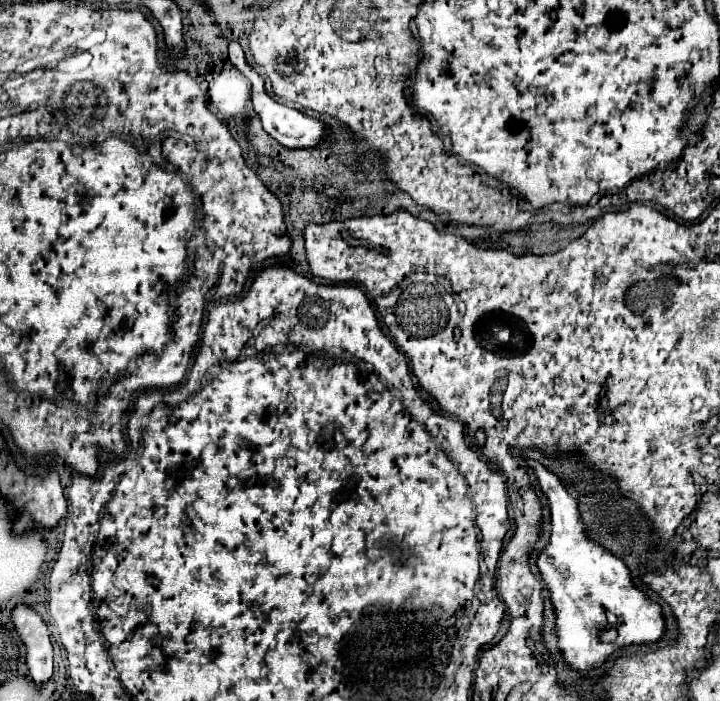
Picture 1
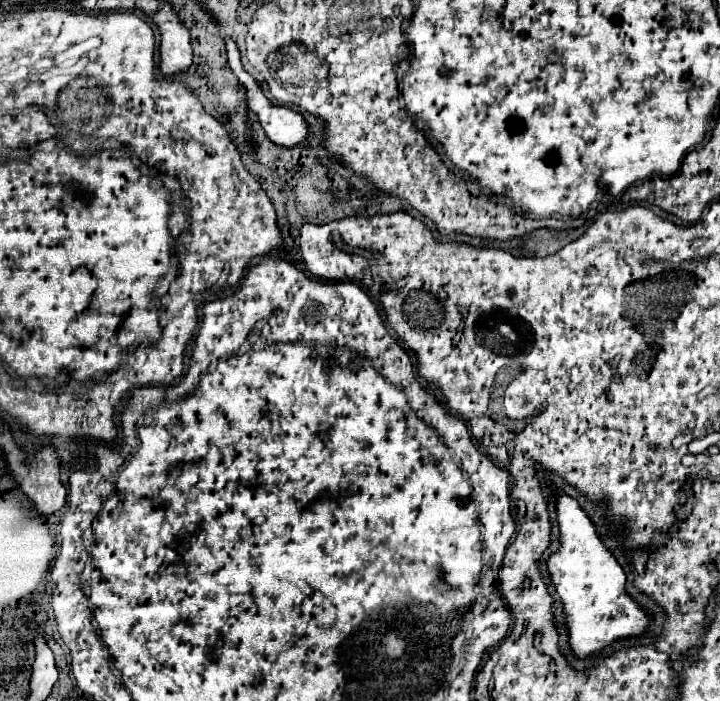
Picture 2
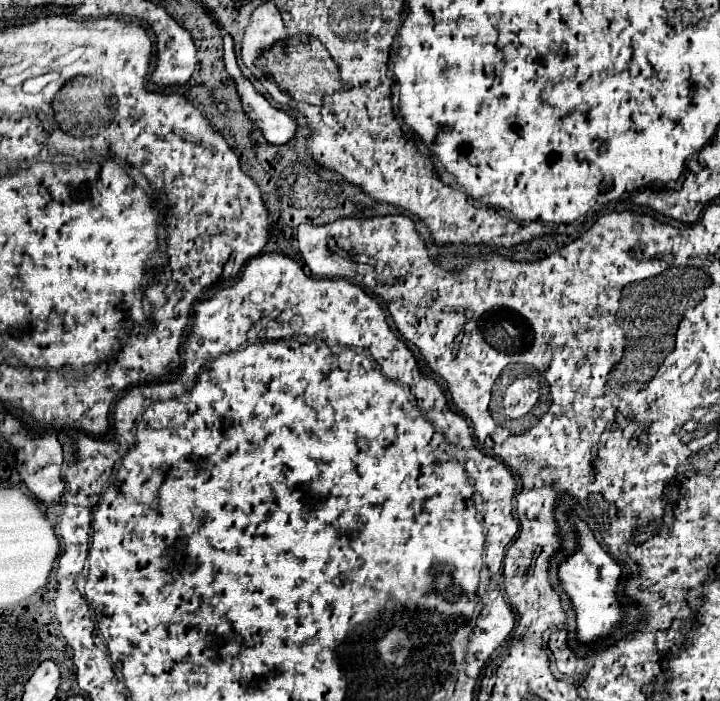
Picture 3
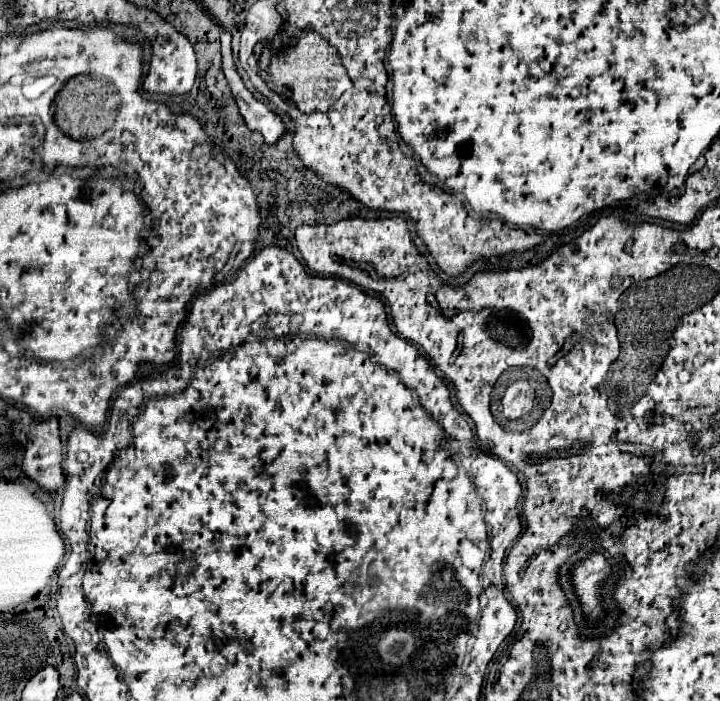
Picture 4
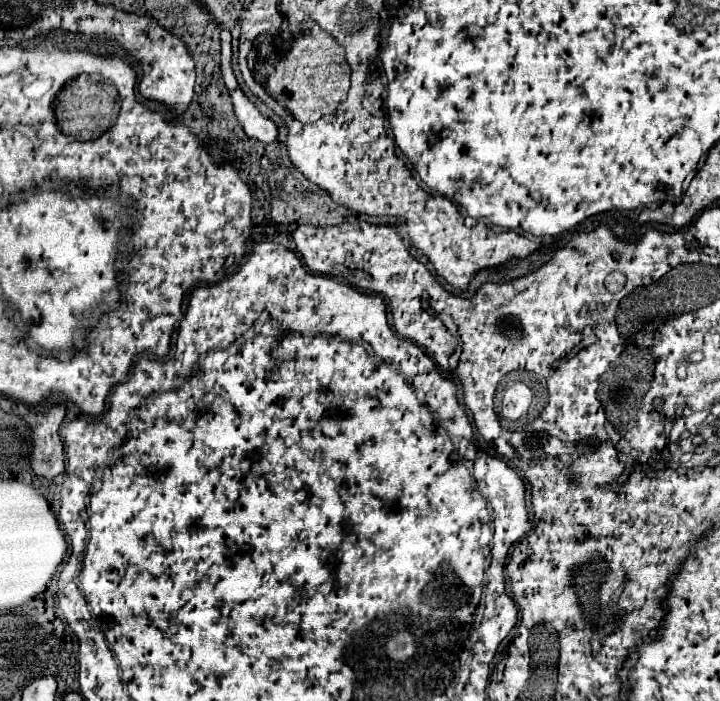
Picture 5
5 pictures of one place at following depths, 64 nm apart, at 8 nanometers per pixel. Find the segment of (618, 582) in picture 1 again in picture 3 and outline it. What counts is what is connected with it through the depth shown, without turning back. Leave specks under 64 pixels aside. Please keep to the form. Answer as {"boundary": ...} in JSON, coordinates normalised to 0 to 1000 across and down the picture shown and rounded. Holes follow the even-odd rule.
{"boundary":[[[789,736],[789,742],[800,750],[803,759],[803,785],[786,796],[786,802],[778,805],[778,827],[786,842],[786,847],[794,856],[794,864],[800,870],[800,887],[803,887],[803,910],[808,919],[822,919],[825,913],[842,910],[856,890],[864,882],[861,862],[856,856],[856,833],[861,825],[861,807],[836,785],[836,779],[828,773],[819,753],[800,736]]]}

